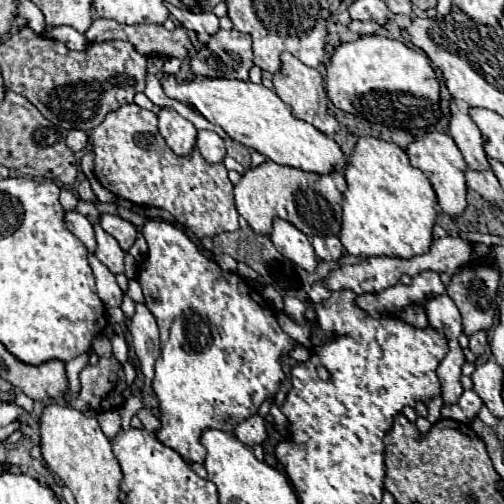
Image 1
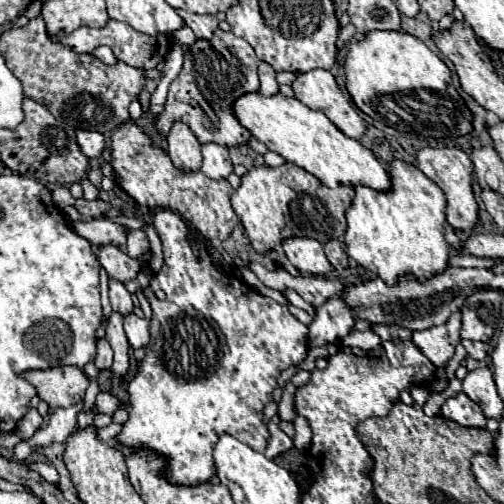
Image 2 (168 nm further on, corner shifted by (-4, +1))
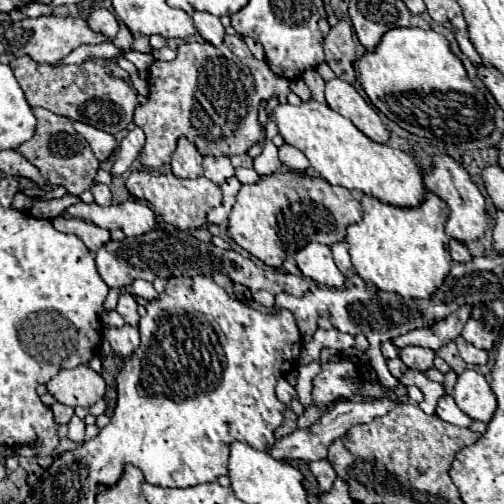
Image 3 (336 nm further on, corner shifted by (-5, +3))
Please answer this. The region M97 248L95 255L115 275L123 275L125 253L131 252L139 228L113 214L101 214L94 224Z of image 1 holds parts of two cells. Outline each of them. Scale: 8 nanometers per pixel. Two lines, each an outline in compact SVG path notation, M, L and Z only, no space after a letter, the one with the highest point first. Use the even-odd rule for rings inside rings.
M101 214L96 224L118 241L118 245L125 253L131 252L131 246L136 241L139 228L132 222L113 214Z
M94 224L95 237L97 242L97 248L95 255L102 264L106 265L106 268L115 275L123 275L125 268L123 259L125 252L122 251L118 241L114 237L110 236L104 229L100 227L100 224Z

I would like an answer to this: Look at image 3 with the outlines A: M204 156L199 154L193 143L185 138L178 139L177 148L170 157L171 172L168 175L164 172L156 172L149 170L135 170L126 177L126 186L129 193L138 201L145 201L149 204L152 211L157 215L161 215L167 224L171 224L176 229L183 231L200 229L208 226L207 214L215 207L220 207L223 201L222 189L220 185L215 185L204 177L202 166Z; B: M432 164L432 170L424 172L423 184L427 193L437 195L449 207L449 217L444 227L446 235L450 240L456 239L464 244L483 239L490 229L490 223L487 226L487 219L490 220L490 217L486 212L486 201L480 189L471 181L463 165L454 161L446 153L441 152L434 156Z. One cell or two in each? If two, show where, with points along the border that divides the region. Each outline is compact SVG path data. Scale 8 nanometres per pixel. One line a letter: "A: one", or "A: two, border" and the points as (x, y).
A: two, border (171, 174), (179, 178), (203, 176)
B: one

